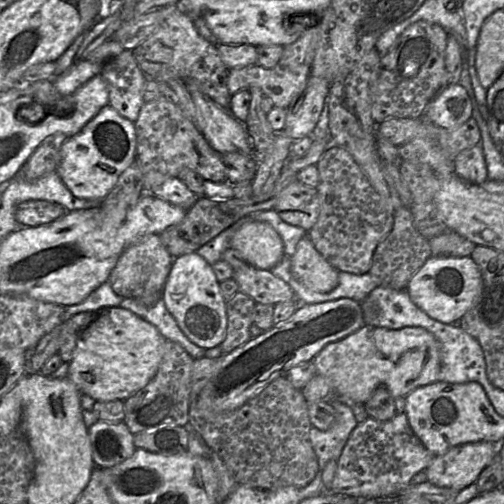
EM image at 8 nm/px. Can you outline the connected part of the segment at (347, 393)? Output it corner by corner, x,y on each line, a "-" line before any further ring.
364,325
357,331
327,344
313,359
316,375
329,380
337,397
350,404
364,404
374,390
385,387
393,398
406,397
418,387
437,382
440,371
440,346
434,335
421,327
387,329

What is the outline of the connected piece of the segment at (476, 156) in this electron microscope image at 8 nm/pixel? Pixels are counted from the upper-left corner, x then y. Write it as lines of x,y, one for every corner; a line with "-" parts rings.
477,144
461,151
453,159
454,175
471,183
487,180
487,168
482,147

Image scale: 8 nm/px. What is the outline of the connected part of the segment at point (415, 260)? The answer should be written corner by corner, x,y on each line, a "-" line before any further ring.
409,208
394,210
394,223
391,231
383,238
374,251
369,273
380,281
380,286
396,290
406,289
411,277
431,257
429,240
421,236
413,226

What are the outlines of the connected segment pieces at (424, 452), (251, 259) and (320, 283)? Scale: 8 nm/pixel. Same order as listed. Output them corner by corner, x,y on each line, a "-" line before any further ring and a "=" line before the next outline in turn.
404,413
387,421
368,417
351,432
337,460
333,481
323,494
345,494
357,498
403,494
413,476
425,471
435,457
415,435
=
244,222
233,234
230,248
238,251
250,265
271,270
284,257
280,235
267,223
=
308,234
302,237
291,256
293,276
308,289
326,293
338,284
338,270
314,247

